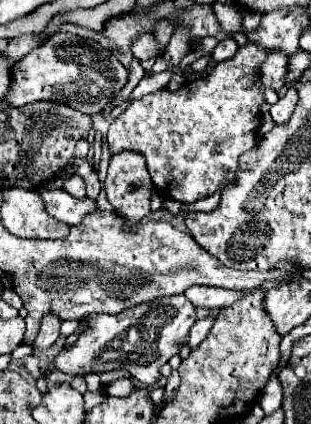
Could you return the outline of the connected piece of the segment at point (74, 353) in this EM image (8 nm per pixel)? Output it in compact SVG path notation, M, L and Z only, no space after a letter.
M185 294L157 298L119 312L117 316L95 314L89 318L89 330L77 340L77 344L69 350L61 350L61 354L55 358L55 366L57 370L73 376L125 368L133 378L151 386L161 376L159 366L177 354L177 346L181 342L187 342L193 322L195 306L185 298Z

